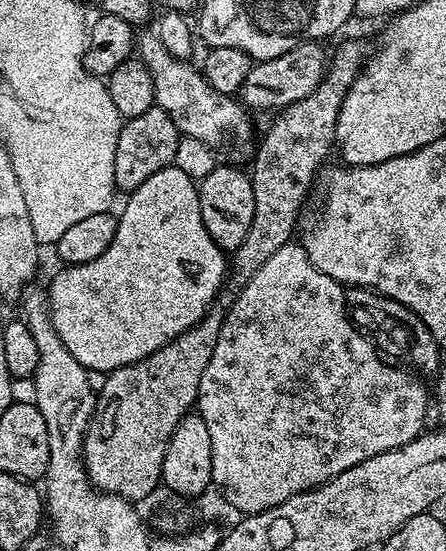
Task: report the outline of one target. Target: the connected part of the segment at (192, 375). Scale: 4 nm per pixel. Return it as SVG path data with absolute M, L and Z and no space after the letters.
M344 40L329 56L320 85L316 85L316 89L308 93L308 97L300 97L300 101L289 103L273 116L274 124L267 129L266 136L263 137L262 144L254 155L254 171L252 170L250 175L252 193L256 193L256 210L252 213L252 226L248 228L248 237L244 237L244 241L240 241L240 245L232 253L232 270L218 293L216 305L207 311L199 323L192 325L192 329L180 333L171 343L156 349L156 353L144 357L138 363L109 372L103 378L106 380L103 381L102 387L100 383L94 405L94 416L90 419L82 442L82 459L86 462L86 471L90 475L91 483L99 491L139 501L138 499L148 498L154 490L159 490L168 441L176 425L180 425L185 415L191 414L192 408L198 402L200 377L204 377L204 369L208 369L208 361L212 361L212 349L216 349L216 337L222 328L223 314L234 304L234 297L242 292L242 287L248 285L252 273L256 273L256 269L260 269L260 265L264 265L264 261L268 261L268 257L272 257L276 249L280 249L295 238L296 228L303 214L302 202L305 201L313 181L315 184L316 176L319 174L318 166L325 161L326 154L335 146L336 117L340 117L344 97L348 97L352 81L356 81L356 77L362 74L367 58L368 52L360 40Z

